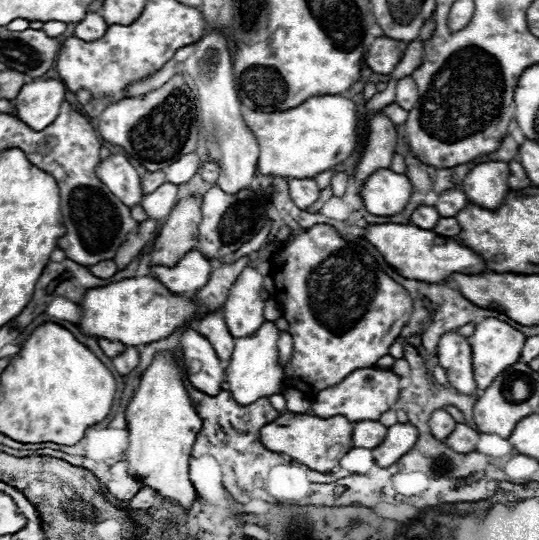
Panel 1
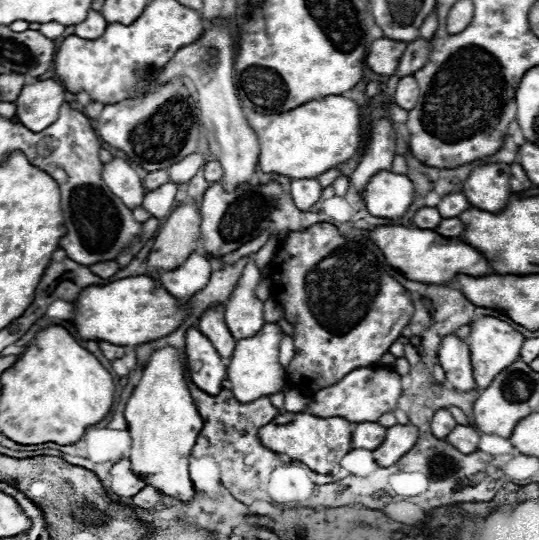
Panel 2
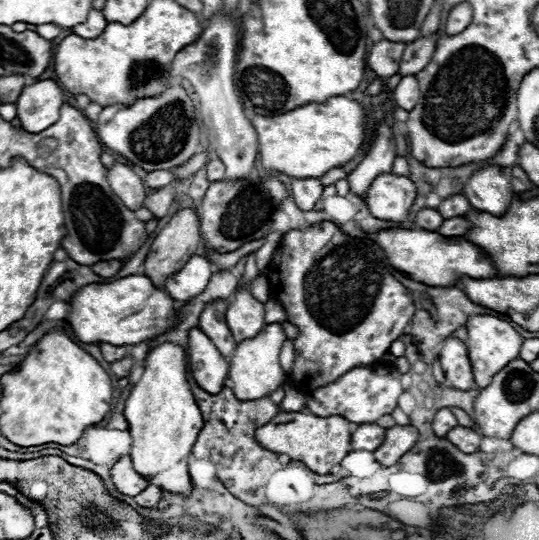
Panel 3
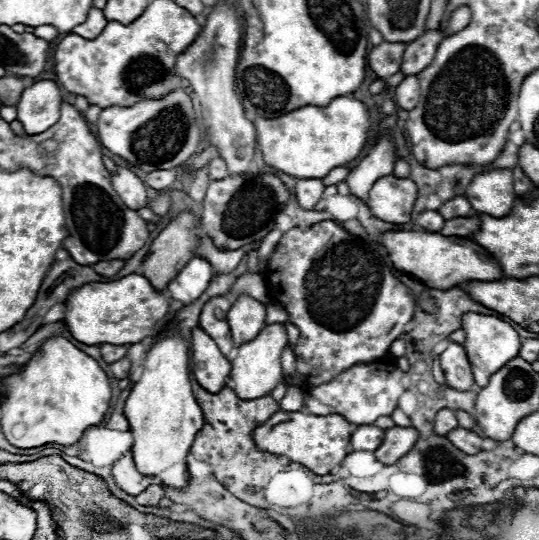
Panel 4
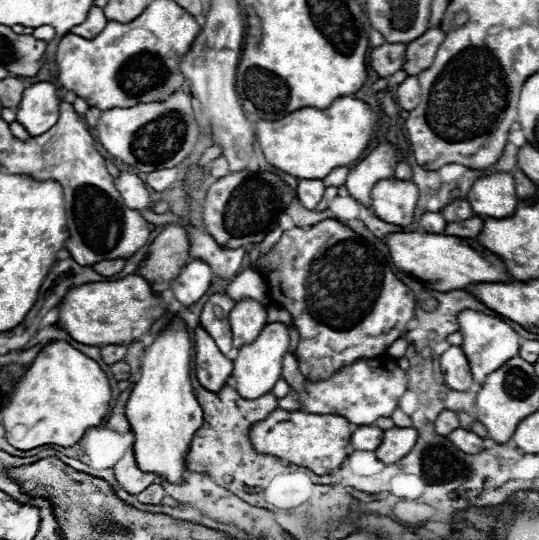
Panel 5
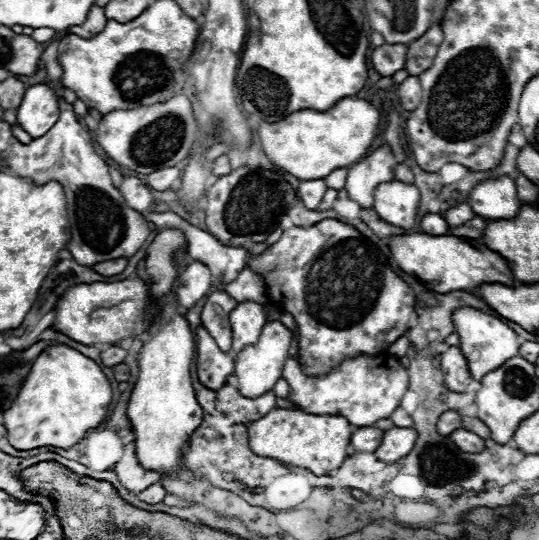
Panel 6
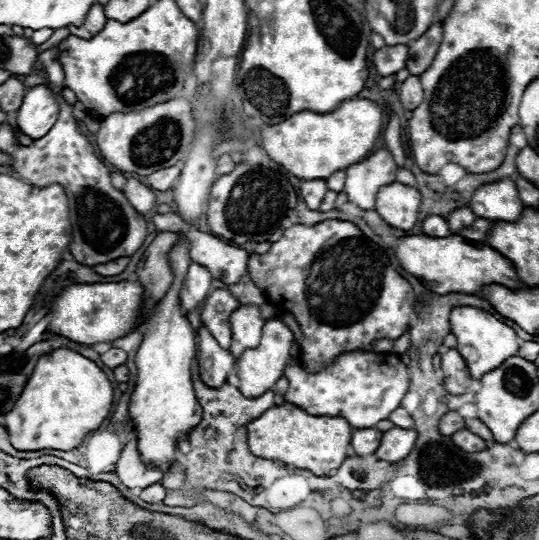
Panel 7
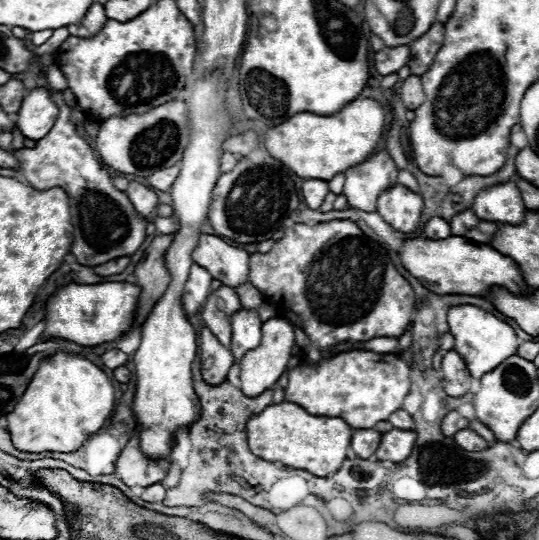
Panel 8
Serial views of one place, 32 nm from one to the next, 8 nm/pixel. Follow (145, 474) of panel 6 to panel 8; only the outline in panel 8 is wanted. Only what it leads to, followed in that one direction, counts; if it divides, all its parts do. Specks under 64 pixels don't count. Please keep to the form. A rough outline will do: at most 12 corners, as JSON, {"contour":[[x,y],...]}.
{"contour":[[134,436],[116,462],[130,488],[160,482],[170,462],[144,458]]}

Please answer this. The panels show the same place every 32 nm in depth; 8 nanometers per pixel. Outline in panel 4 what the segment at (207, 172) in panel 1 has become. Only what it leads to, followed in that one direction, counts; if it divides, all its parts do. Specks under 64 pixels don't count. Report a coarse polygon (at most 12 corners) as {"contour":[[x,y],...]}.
{"contour":[[222,158],[208,164],[208,176],[222,180],[228,176]]}

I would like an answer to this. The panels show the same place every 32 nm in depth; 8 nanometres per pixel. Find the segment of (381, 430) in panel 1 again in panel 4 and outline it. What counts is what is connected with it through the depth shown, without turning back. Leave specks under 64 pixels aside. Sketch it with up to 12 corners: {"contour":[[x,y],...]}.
{"contour":[[362,424],[352,432],[354,450],[374,452],[384,440],[384,430]]}

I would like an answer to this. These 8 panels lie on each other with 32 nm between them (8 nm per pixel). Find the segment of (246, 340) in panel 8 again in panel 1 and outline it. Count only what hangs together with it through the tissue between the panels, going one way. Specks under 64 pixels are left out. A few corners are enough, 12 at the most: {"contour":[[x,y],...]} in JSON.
{"contour":[[246,266],[224,302],[234,338],[264,322],[262,276]]}

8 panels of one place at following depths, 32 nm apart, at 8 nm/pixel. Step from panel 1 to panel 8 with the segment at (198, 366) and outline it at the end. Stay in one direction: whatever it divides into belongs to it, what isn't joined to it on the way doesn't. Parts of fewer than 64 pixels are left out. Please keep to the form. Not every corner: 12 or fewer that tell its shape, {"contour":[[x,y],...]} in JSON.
{"contour":[[208,328],[200,330],[202,378],[212,386],[226,382],[232,352]]}

